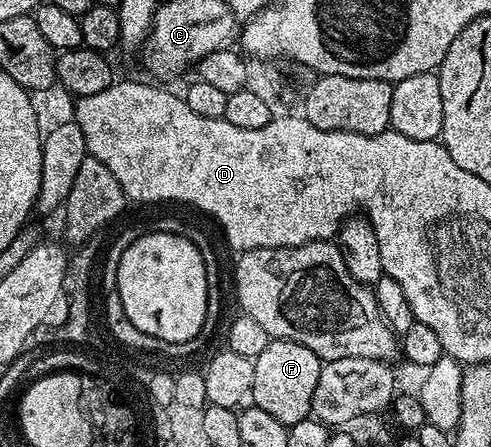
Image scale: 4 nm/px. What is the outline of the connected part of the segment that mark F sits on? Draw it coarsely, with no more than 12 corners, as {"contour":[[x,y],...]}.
{"contour":[[269,340],[251,404],[290,426],[312,412],[321,359]]}

